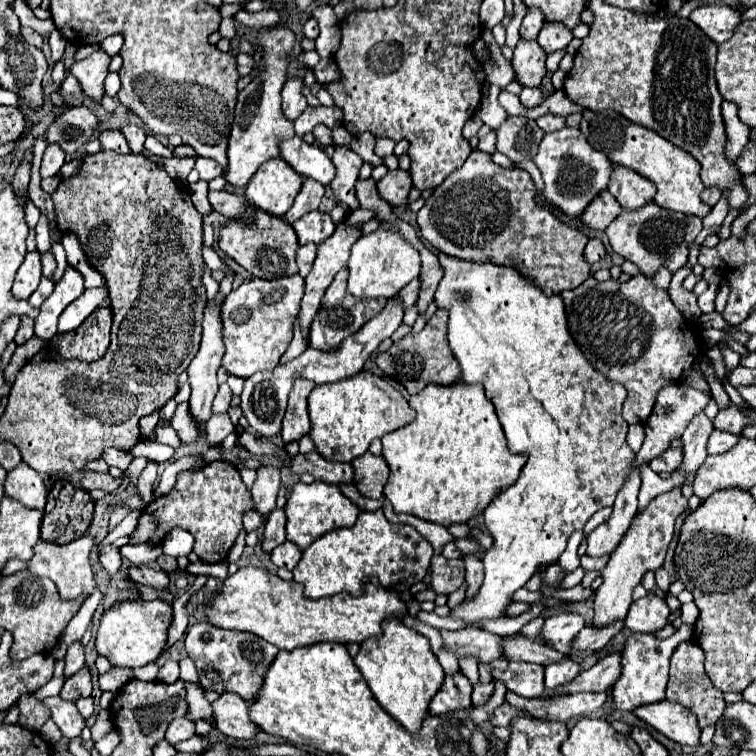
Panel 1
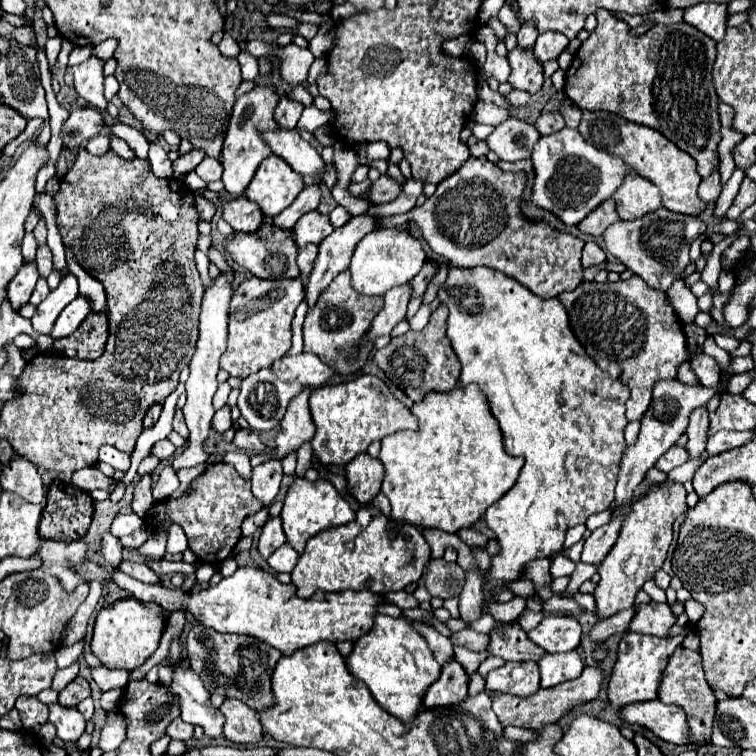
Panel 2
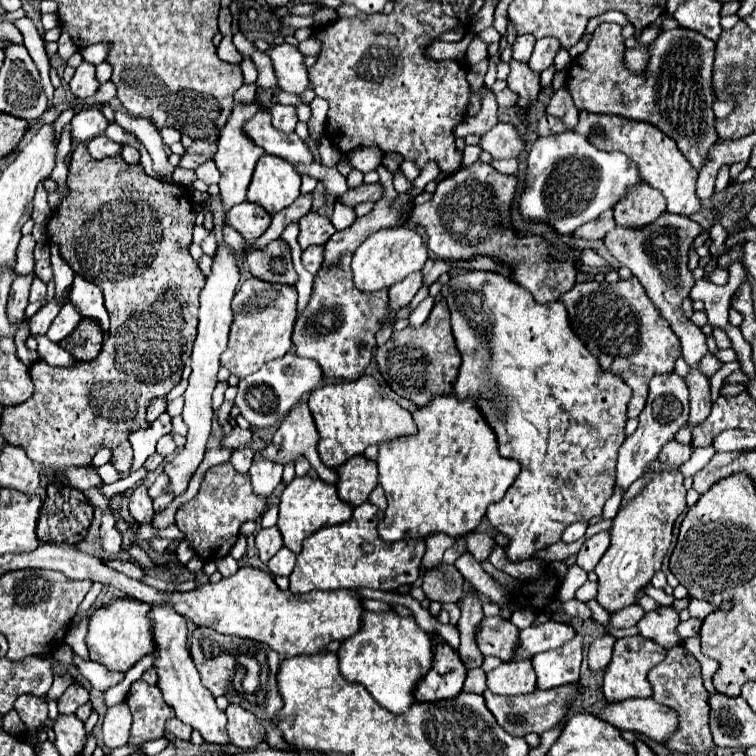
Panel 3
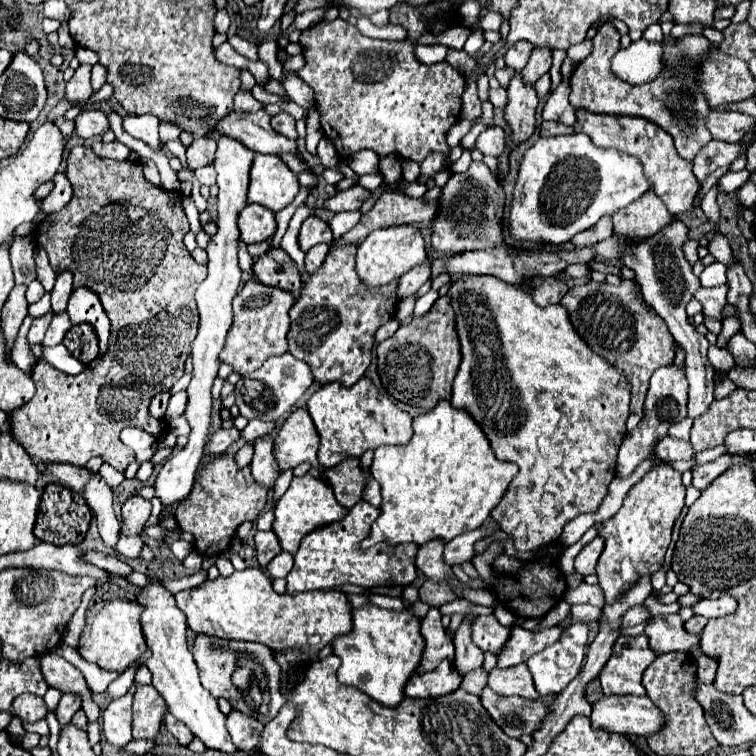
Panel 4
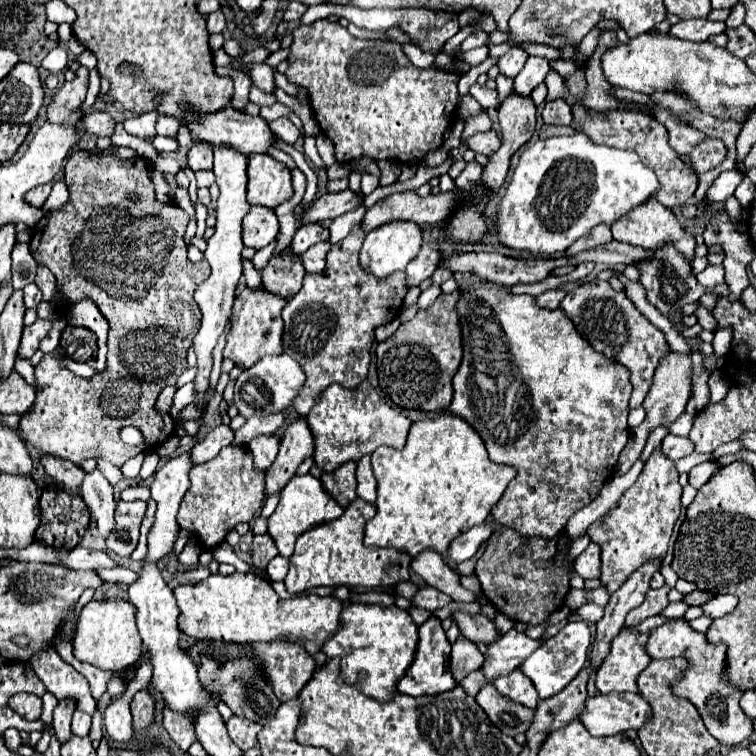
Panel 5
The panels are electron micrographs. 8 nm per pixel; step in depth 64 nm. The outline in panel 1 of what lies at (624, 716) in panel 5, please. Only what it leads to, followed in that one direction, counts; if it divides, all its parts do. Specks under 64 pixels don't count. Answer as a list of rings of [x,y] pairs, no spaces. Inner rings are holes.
[[[656,702],[656,704],[646,704],[634,710],[634,714],[656,728],[660,734],[666,738],[686,744],[686,746],[698,746],[700,744],[700,726],[696,726],[696,716],[688,712],[682,704],[676,702]]]

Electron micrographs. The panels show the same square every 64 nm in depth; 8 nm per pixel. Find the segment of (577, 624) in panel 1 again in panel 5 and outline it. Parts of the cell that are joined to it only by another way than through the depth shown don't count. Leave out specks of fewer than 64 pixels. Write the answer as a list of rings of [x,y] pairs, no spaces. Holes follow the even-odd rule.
[[[508,630],[498,642],[488,646],[488,654],[486,660],[482,664],[482,672],[488,678],[488,682],[492,682],[496,676],[508,674],[514,668],[518,668],[542,642],[546,642],[544,638],[528,638],[524,632],[518,630]]]

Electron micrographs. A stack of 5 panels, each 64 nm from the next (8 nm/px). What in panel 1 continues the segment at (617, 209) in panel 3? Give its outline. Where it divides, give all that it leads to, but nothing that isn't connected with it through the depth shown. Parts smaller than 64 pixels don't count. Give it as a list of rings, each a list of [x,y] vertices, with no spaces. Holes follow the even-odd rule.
[[[612,164],[612,184],[608,190],[622,204],[622,208],[630,210],[650,202],[656,194],[656,188],[648,178],[630,168],[624,168],[622,164]]]

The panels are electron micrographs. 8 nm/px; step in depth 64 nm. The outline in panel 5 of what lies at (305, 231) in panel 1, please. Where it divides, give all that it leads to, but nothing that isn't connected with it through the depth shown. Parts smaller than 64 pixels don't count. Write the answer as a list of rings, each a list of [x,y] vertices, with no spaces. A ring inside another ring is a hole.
[[[304,224],[296,230],[292,238],[292,250],[294,254],[304,254],[312,244],[316,242],[326,242],[328,240],[328,230],[320,224]]]

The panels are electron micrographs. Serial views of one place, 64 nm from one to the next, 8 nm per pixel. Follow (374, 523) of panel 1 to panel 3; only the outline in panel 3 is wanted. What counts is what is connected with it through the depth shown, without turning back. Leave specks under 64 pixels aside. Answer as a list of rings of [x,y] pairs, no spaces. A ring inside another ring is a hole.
[[[364,502],[354,508],[352,520],[338,526],[324,526],[304,540],[296,566],[290,574],[290,590],[294,594],[306,594],[312,590],[340,590],[340,588],[374,588],[396,590],[404,584],[414,584],[420,576],[422,558],[426,554],[424,540],[398,540],[384,542],[376,532],[382,510]],[[362,544],[372,544],[372,552],[364,552]]]

